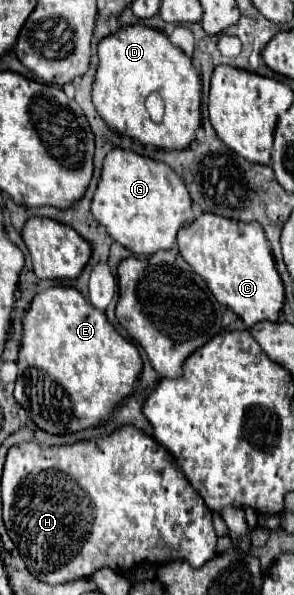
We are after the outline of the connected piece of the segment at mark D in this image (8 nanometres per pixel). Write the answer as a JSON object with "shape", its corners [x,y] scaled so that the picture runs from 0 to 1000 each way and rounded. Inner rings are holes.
{"shape":[[[459,40],[459,44],[418,44],[391,57],[357,61],[337,77],[337,111],[316,138],[316,175],[330,192],[398,222],[527,249],[554,252],[622,252],[663,235],[663,218],[684,212],[684,134],[677,121],[650,108],[650,97],[629,94],[629,87],[575,71],[575,64],[527,47]],[[534,155],[561,171],[561,198],[554,205],[520,205],[493,185],[493,165]]]}

